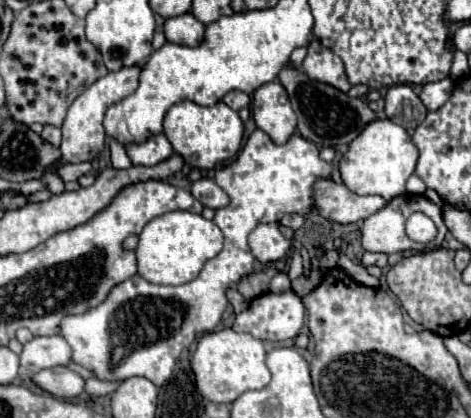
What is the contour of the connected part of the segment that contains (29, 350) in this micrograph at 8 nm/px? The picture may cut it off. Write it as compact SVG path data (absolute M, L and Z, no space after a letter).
M35 337L33 341L23 345L21 367L29 373L39 373L43 369L51 369L57 365L67 365L71 361L71 347L61 337Z

